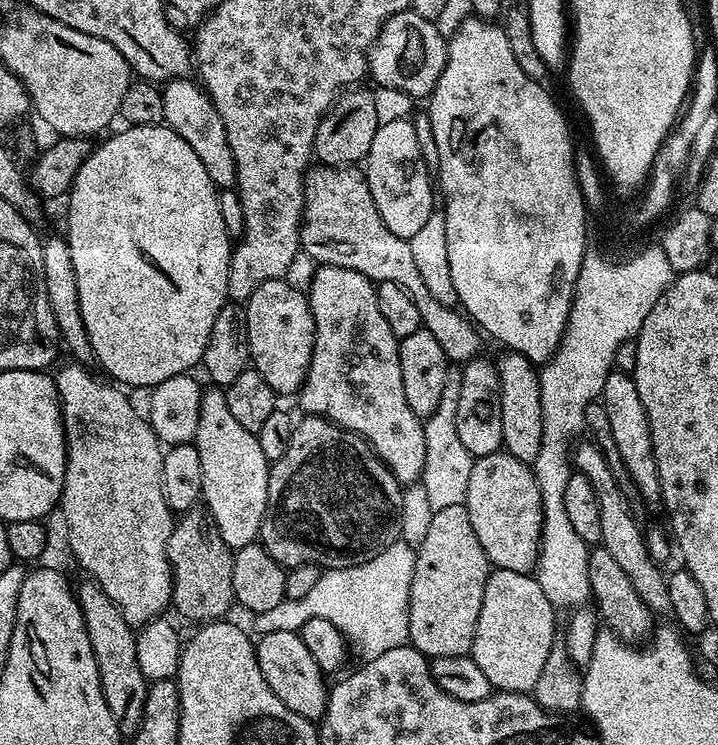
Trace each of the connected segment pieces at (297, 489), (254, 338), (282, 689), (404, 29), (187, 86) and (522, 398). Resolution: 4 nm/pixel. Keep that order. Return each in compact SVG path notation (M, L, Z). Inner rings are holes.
M305 415L296 420L294 438L290 438L286 454L271 465L268 505L260 527L259 543L285 570L307 564L327 570L370 562L370 558L378 558L386 546L401 539L400 515L404 512L404 492L392 471L358 434L339 428L323 416Z
M281 278L262 282L246 301L246 330L251 367L255 368L270 390L284 398L299 393L310 370L310 358L314 350L314 318L308 305L308 297Z
M280 628L277 632L268 632L261 640L257 639L255 641L255 646L258 666L262 670L262 678L266 678L266 686L270 686L270 690L274 690L274 694L278 698L282 698L282 702L286 706L290 706L290 710L294 710L302 718L319 722L324 716L324 711L328 705L330 688L327 683L324 685L326 674L318 666L318 662L314 662L310 650L306 650L306 642L302 642L299 631L287 632L286 629Z
M411 10L391 16L382 26L378 38L368 50L368 76L371 79L376 79L375 83L379 87L402 90L416 102L431 96L434 86L438 86L438 78L446 66L446 58L448 57L448 40L432 24L435 23L431 19Z
M173 78L163 85L162 91L164 124L174 129L182 138L186 138L190 150L198 154L202 166L206 166L206 174L210 174L217 189L235 189L236 163L234 154L230 150L230 142L226 142L226 126L222 126L222 114L218 114L207 92L192 78Z
M511 350L501 351L494 363L500 379L500 397L502 398L502 438L503 451L510 453L524 464L531 465L538 458L542 446L542 394L540 393L540 373L537 365L522 354Z

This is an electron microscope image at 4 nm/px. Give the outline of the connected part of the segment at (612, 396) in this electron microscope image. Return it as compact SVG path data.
M617 370L609 372L598 400L599 403L604 403L604 416L608 419L608 432L612 435L612 444L616 447L616 452L620 455L633 486L640 491L640 496L646 503L659 505L660 479L654 458L652 431L646 418L646 406L642 406L642 398L638 398L635 379L626 372Z

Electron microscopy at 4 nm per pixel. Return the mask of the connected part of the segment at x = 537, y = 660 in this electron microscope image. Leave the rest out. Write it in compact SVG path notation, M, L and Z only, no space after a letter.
M501 568L489 571L470 655L482 674L490 678L493 689L525 694L533 691L552 644L558 640L556 615L557 609L546 598L546 590L542 590L535 575Z

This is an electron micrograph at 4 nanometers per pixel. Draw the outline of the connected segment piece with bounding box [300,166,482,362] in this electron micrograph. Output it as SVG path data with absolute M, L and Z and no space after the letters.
M309 167L304 178L300 247L303 255L310 257L317 265L342 266L346 270L358 270L358 274L373 282L385 280L402 286L406 294L410 294L414 306L418 306L422 327L434 334L448 361L467 362L481 355L480 329L463 311L438 302L438 298L430 294L410 255L408 241L398 238L398 234L394 234L394 230L382 222L382 214L378 214L378 206L374 206L374 194L370 194L368 177L359 167Z

